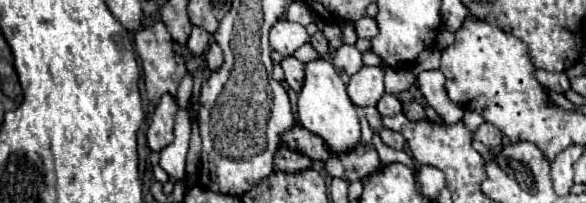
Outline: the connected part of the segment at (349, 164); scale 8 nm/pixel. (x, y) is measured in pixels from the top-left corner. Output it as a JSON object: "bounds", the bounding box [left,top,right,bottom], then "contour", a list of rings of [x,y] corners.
{"bounds":[326,116,380,180],"contour":[[[360,116],[360,126],[362,126],[362,138],[356,144],[352,152],[340,152],[332,154],[332,158],[326,160],[326,172],[332,178],[352,178],[358,180],[366,174],[372,174],[376,168],[380,168],[380,158],[376,148],[372,146],[372,130],[366,122],[364,116]]]}

